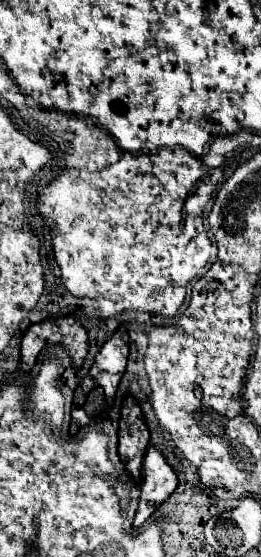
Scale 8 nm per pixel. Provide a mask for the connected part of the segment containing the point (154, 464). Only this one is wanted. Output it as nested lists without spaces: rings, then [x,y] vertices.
[[[150,446],[142,462],[142,496],[136,510],[134,526],[146,522],[154,514],[156,506],[160,506],[176,490],[176,486],[176,472],[170,468],[164,454],[158,448]]]

